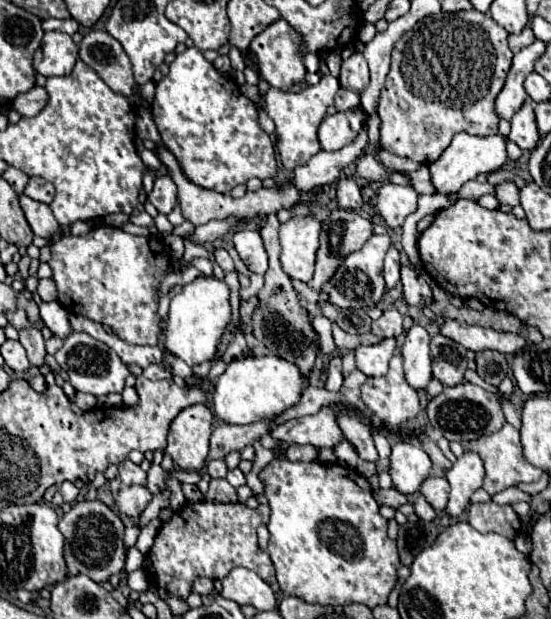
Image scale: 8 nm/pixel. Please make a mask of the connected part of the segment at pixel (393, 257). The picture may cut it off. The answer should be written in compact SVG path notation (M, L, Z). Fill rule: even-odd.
M390 248L384 260L384 280L386 288L392 290L400 282L400 254L396 248Z

